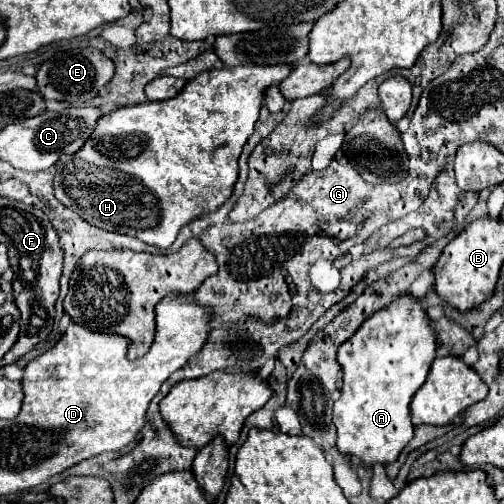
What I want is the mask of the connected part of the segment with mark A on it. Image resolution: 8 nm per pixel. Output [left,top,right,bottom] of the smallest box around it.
[334,294,438,466]

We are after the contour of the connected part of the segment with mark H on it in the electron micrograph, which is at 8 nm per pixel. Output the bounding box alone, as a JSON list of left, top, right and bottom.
[56,64,292,248]

